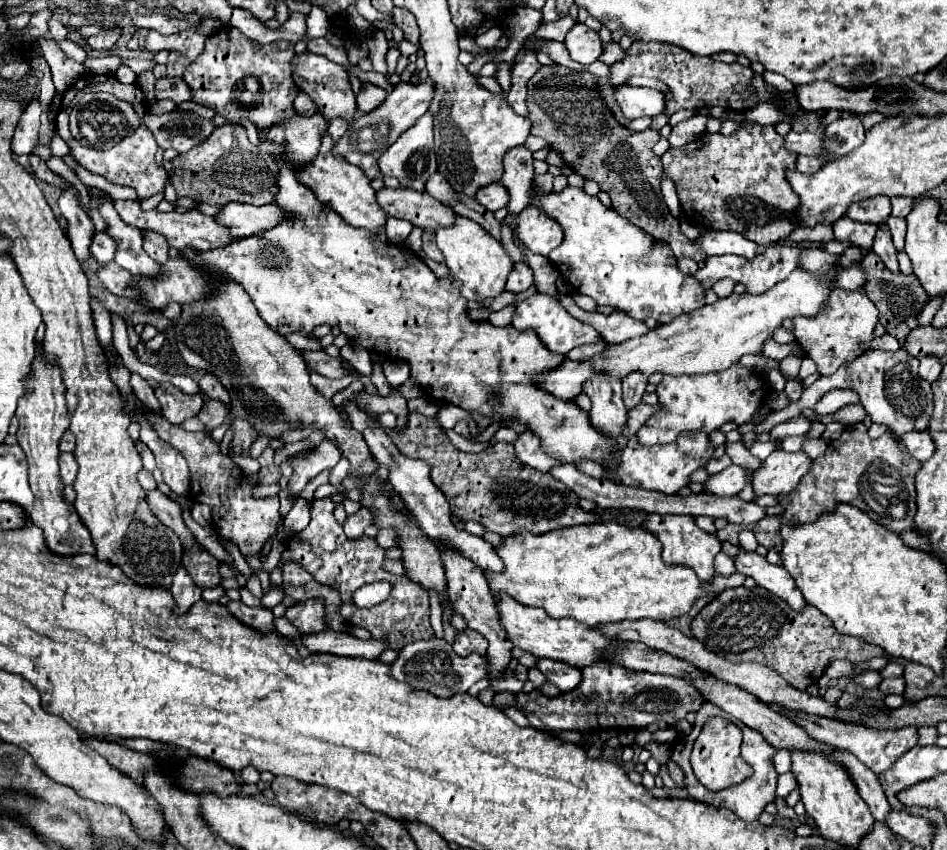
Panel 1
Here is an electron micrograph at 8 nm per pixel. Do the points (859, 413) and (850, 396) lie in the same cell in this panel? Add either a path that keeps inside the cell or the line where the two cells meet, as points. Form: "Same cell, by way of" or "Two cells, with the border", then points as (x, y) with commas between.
Two cells, with the border (815, 409), (820, 416), (826, 416), (827, 414), (837, 412), (837, 410), (849, 404), (860, 403)

